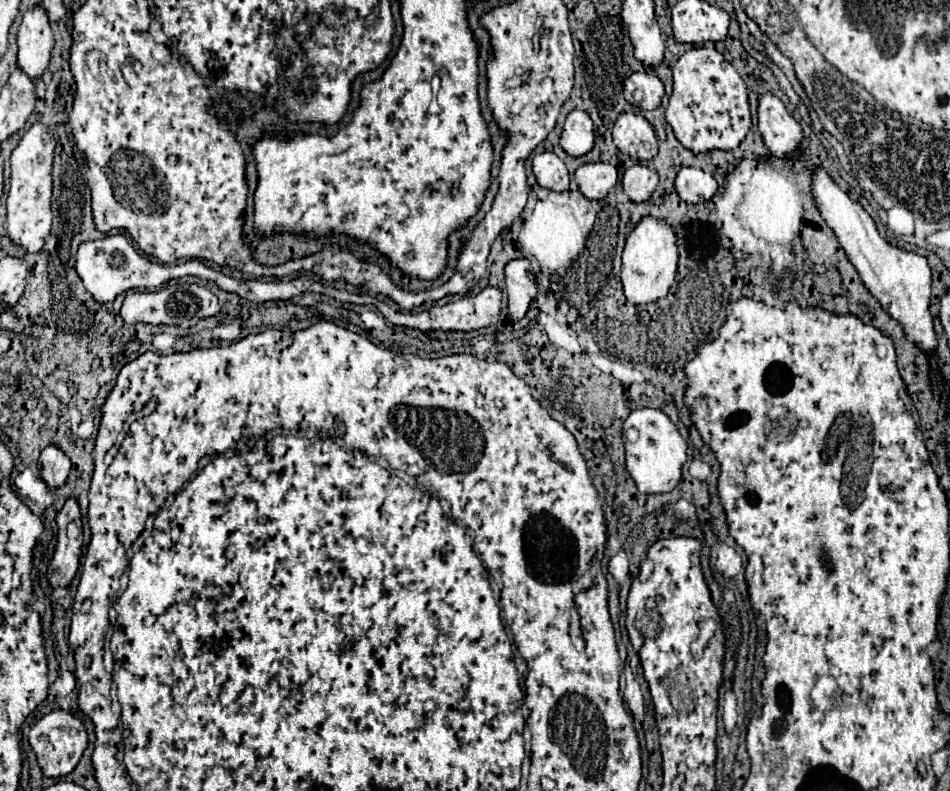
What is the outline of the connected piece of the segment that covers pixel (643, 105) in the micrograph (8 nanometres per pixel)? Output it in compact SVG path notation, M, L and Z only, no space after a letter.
M652 70L634 72L624 84L624 98L640 110L658 108L662 96L664 96L664 84Z

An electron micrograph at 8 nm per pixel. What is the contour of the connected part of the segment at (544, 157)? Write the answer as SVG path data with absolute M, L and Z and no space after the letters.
M540 152L532 160L534 176L540 186L550 190L564 190L568 186L568 170L564 160L560 160L554 152Z

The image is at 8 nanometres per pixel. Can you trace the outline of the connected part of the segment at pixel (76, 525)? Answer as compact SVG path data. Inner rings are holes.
M68 498L56 516L58 544L48 566L52 586L68 586L80 566L82 554L82 514L76 498Z

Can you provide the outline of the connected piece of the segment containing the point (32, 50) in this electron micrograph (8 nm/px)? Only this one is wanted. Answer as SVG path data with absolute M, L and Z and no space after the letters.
M42 4L28 8L18 28L18 66L28 76L38 78L50 60L54 36L48 20L48 12Z

